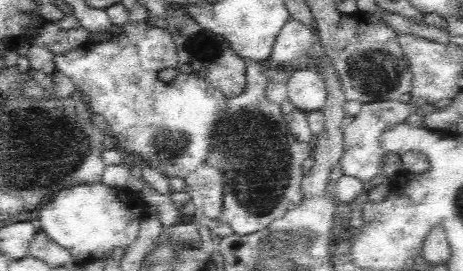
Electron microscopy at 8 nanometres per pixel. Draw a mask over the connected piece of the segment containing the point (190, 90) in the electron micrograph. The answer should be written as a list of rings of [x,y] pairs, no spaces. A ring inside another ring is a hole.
[[[128,20],[121,28],[123,32],[118,37],[113,36],[108,41],[97,43],[88,41],[66,54],[56,55],[56,70],[74,83],[92,114],[106,118],[110,139],[120,145],[121,151],[126,151],[124,154],[128,160],[134,159],[140,165],[146,164],[169,179],[178,177],[185,180],[208,159],[213,144],[214,123],[224,111],[228,99],[222,91],[210,85],[206,79],[196,77],[194,73],[188,75],[179,72],[170,83],[163,83],[158,79],[160,71],[178,67],[173,35],[164,25],[150,25],[148,20],[140,23]]]

